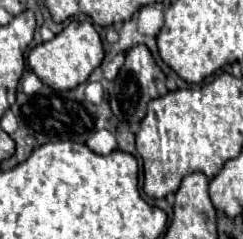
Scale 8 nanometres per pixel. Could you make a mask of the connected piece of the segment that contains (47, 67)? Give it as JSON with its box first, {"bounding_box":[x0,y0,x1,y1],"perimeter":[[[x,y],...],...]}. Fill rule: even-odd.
{"bounding_box":[27,21,103,91],"perimeter":[[[71,21],[59,35],[55,35],[55,39],[31,49],[27,61],[29,61],[29,67],[33,69],[33,73],[45,85],[53,87],[55,91],[69,91],[69,89],[81,85],[83,81],[87,81],[87,77],[93,73],[93,69],[101,65],[101,61],[103,61],[101,37],[95,31],[93,23]]]}

